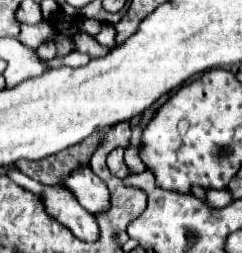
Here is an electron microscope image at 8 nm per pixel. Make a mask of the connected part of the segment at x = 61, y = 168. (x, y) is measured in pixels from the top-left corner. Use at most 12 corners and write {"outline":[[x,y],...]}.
{"outline":[[103,132],[37,162],[17,168],[41,184],[61,184],[89,162]]}

